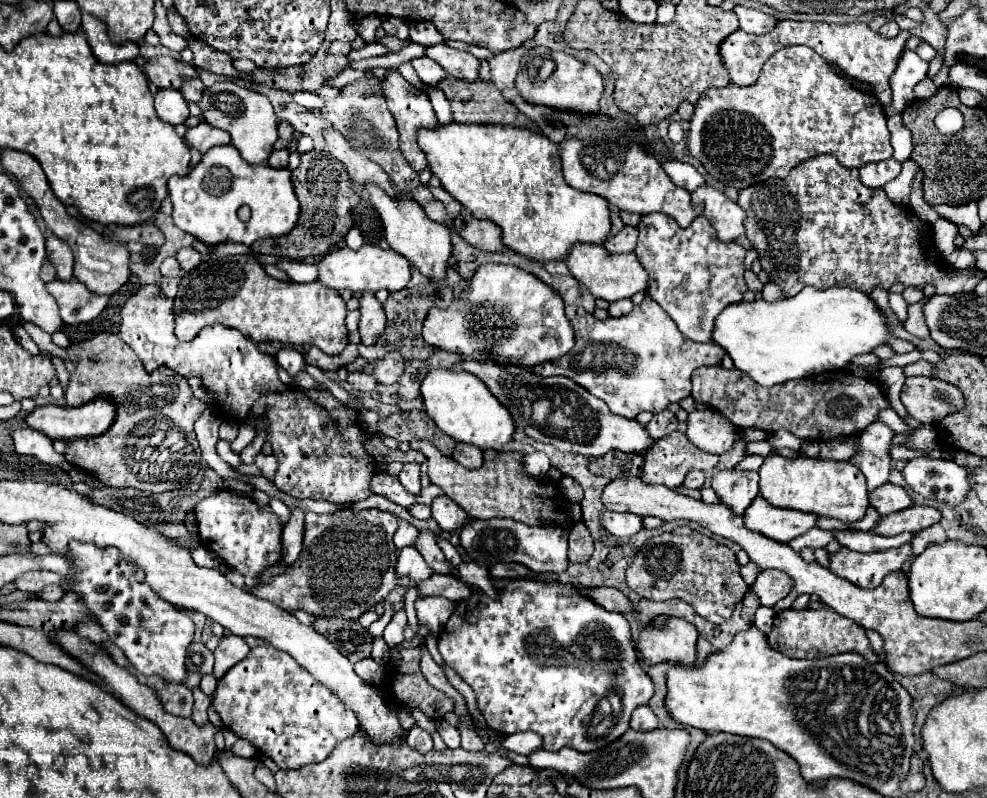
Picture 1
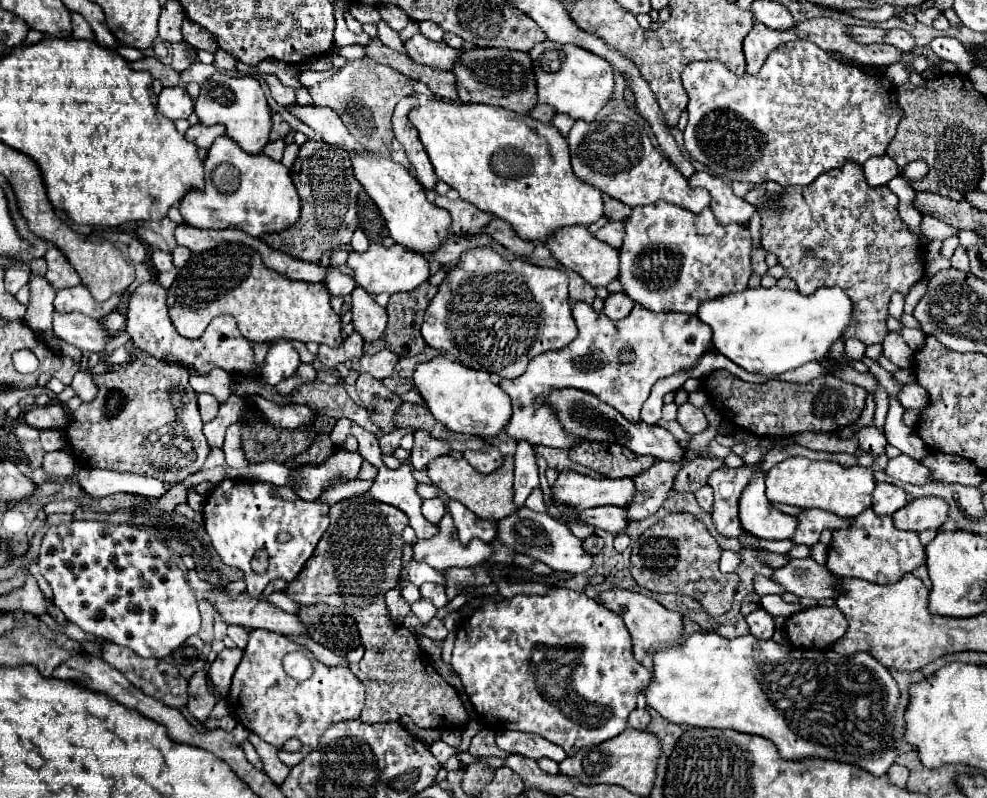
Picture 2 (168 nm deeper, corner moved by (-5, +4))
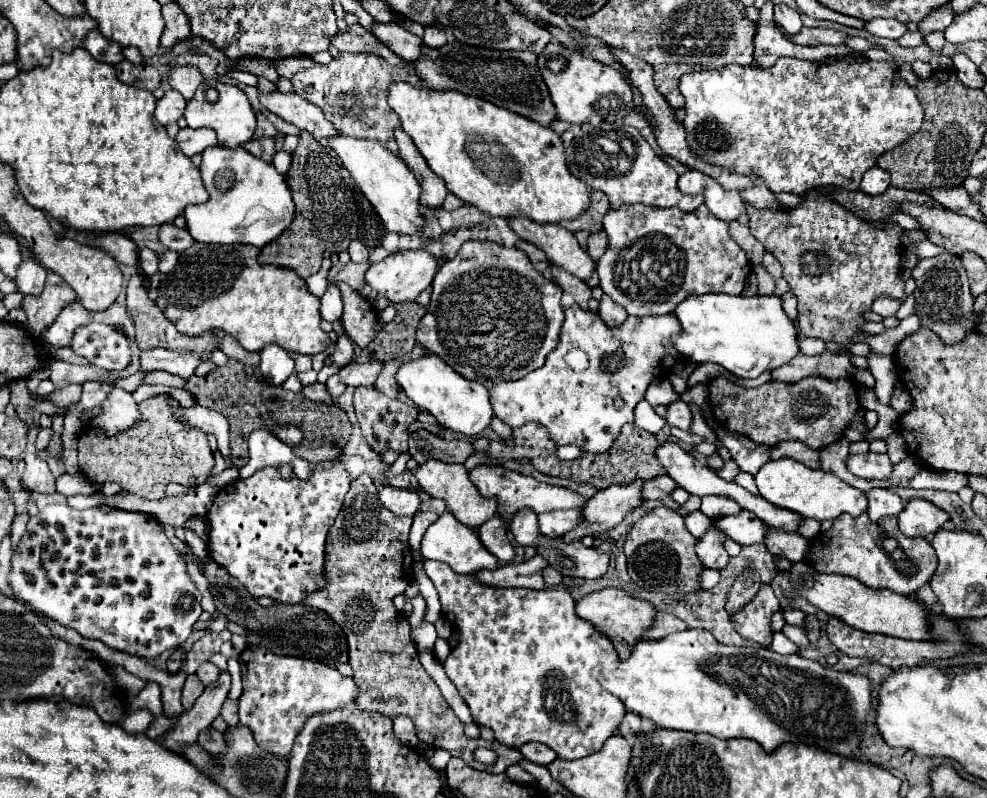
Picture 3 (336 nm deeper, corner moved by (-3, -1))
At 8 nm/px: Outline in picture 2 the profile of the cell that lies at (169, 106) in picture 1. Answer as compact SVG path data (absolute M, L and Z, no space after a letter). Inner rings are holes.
M181 86L175 88L163 88L159 94L157 108L163 116L169 120L179 120L179 118L189 118L193 112L193 100L189 98L187 90Z

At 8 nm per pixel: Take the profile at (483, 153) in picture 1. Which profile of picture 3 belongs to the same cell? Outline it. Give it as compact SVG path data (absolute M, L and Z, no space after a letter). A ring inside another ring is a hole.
M397 81L389 85L387 99L389 107L399 115L403 131L409 133L427 165L445 181L453 195L469 205L475 205L479 211L495 217L525 213L537 223L559 223L563 219L575 219L587 209L591 197L589 189L583 181L569 173L565 165L563 141L553 129L455 89L435 91Z

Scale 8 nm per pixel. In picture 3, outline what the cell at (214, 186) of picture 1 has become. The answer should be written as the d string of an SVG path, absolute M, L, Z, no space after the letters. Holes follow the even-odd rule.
M221 145L207 147L201 161L203 183L211 195L207 203L189 205L185 209L187 231L201 243L245 243L263 247L271 243L293 221L295 205L285 177L271 163L251 155L243 147L227 149Z

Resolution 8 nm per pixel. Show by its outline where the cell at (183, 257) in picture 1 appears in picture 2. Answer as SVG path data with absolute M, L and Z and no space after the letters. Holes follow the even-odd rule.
M177 246L177 248L173 250L173 264L175 264L177 268L185 266L189 258L191 258L191 250L189 250L189 248L183 248L183 246Z

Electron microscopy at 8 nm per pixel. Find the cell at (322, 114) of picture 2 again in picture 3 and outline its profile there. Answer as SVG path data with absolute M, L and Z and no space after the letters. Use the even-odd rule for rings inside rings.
M259 93L259 101L283 121L293 123L303 131L309 131L315 139L331 137L331 133L337 133L337 129L325 121L323 111L299 97L297 93Z

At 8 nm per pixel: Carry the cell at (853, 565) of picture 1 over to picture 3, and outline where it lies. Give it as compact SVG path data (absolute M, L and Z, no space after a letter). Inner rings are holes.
M867 513L859 515L857 519L851 515L837 517L833 521L833 527L829 531L817 533L811 543L809 543L809 553L805 557L805 563L811 565L817 573L837 573L837 575L849 575L855 577L861 583L867 583L867 587L875 589L891 589L901 595L913 595L917 593L923 585L927 585L935 573L937 567L937 555L935 549L923 539L923 537L907 537L899 531L897 527L897 517L887 517L881 519L879 523L871 523Z

